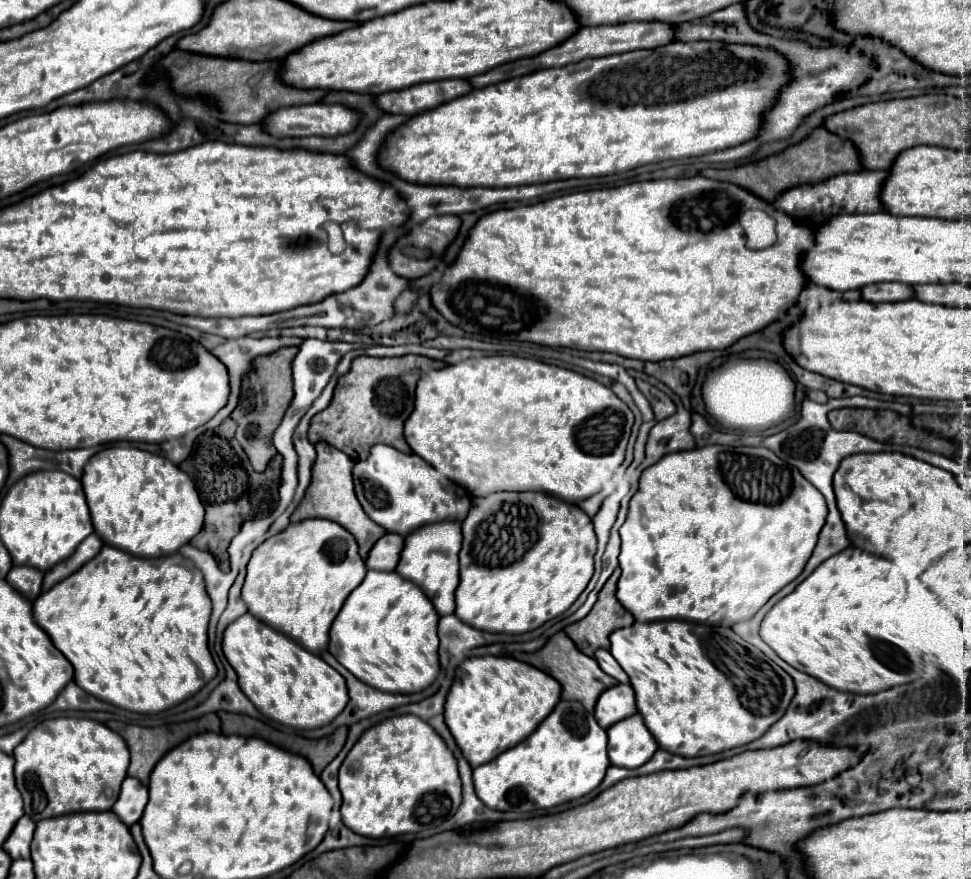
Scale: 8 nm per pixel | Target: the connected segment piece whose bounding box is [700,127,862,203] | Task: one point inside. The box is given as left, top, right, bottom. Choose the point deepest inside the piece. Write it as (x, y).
(822, 154)

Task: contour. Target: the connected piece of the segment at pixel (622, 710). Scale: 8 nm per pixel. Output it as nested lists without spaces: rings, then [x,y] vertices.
[[[614,685],[606,689],[596,703],[596,719],[602,729],[612,727],[620,719],[636,713],[634,689],[630,685]]]

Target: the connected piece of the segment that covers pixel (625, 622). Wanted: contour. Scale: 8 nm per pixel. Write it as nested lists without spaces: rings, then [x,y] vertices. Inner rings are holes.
[[[616,569],[610,579],[604,583],[604,587],[598,593],[598,601],[594,603],[592,611],[566,627],[566,635],[590,655],[592,649],[608,649],[610,647],[610,633],[622,627],[628,627],[634,623],[634,617],[618,603],[616,599],[616,581],[620,577],[620,571]]]

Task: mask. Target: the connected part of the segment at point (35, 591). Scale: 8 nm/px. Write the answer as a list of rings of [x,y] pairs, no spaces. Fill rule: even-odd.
[[[12,567],[10,573],[6,575],[6,581],[26,599],[34,601],[40,595],[40,585],[42,585],[44,573],[34,569],[34,567]]]

